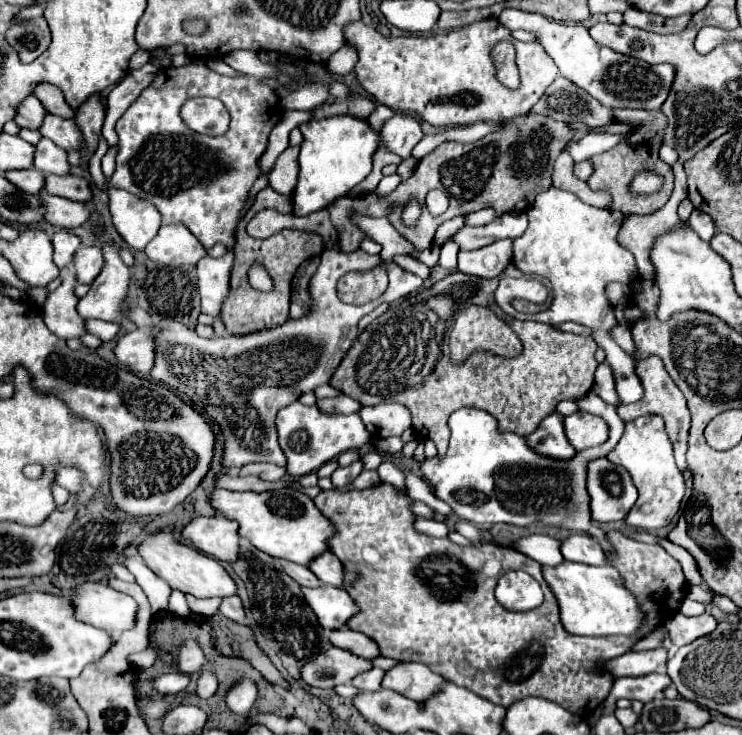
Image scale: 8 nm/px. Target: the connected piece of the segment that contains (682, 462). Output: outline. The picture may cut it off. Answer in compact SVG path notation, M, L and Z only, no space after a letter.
M649 355L645 359L639 359L635 363L635 373L639 375L641 379L641 385L645 389L645 395L641 401L637 403L631 403L631 405L619 405L617 407L617 413L623 421L629 421L633 419L633 415L659 415L663 417L665 421L665 431L675 447L675 461L677 461L677 467L681 471L687 470L686 453L687 453L687 439L689 439L689 423L691 423L691 417L689 417L689 409L687 409L687 403L683 393L679 391L679 387L673 383L673 379L669 377L669 373L665 371L663 367L663 361L657 357L657 355Z

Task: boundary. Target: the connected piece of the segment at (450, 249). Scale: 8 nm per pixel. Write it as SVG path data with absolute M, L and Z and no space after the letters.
M451 241L447 245L443 245L441 247L441 259L437 265L447 269L447 271L455 271L457 269L457 251L459 251L459 247Z

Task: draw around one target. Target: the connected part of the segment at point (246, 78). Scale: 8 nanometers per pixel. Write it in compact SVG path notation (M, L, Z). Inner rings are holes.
M238 49L225 55L223 60L234 70L239 71L240 76L231 79L219 75L199 61L191 61L189 65L183 67L159 69L155 73L155 79L141 91L141 95L133 101L133 105L123 113L123 117L115 125L115 131L119 135L119 153L111 185L115 189L125 189L153 203L163 217L163 225L183 223L203 243L205 249L213 247L217 241L225 243L227 249L233 249L233 231L239 223L241 209L247 203L247 193L257 179L257 157L265 151L265 141L273 125L277 125L277 121L281 119L281 105L277 93L261 83L261 77L275 77L275 69L263 63L258 57L258 52L253 50ZM199 95L215 97L223 101L223 105L227 105L231 113L229 133L221 137L201 137L197 133L191 133L183 125L179 117L181 103L185 103L185 99L189 97Z

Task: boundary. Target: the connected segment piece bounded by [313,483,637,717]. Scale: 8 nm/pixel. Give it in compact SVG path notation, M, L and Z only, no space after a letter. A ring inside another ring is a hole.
M379 483L363 491L341 493L337 489L321 491L313 503L317 509L333 523L335 533L327 541L331 553L339 557L345 567L343 589L357 601L359 611L347 621L347 627L353 631L365 633L379 647L383 657L395 661L419 661L425 663L433 673L441 675L445 681L451 681L459 687L465 687L477 693L483 699L493 701L495 705L507 707L521 697L547 697L557 701L569 713L585 717L589 715L607 695L613 683L613 677L601 669L603 661L609 661L617 655L623 655L631 649L637 637L577 637L569 635L557 615L557 599L549 589L547 581L541 575L541 565L531 557L509 549L495 547L491 543L459 547L445 539L435 539L421 535L413 529L413 513L409 511L409 499L399 495L391 485ZM489 559L497 559L499 573L487 575L483 571ZM509 571L526 571L533 579L539 579L545 589L543 605L513 613L507 611L495 599L497 579Z

